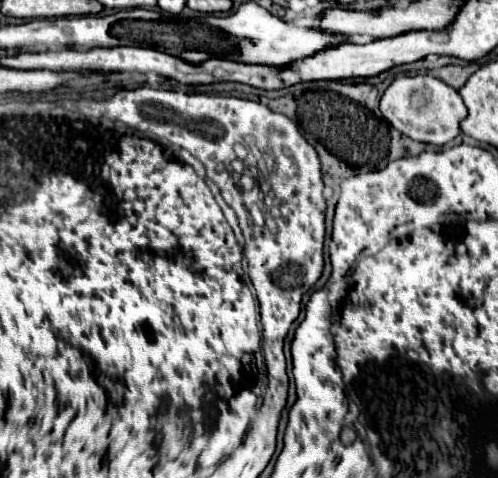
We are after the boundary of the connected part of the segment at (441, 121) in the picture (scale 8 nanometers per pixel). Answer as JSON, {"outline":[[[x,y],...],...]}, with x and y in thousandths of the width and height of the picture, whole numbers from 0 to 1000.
{"outline":[[[859,155],[795,163],[775,184],[763,209],[763,234],[803,280],[851,301],[871,301],[871,305],[888,305],[912,293],[924,276],[924,251],[932,251],[940,238],[924,197],[908,180]]]}

